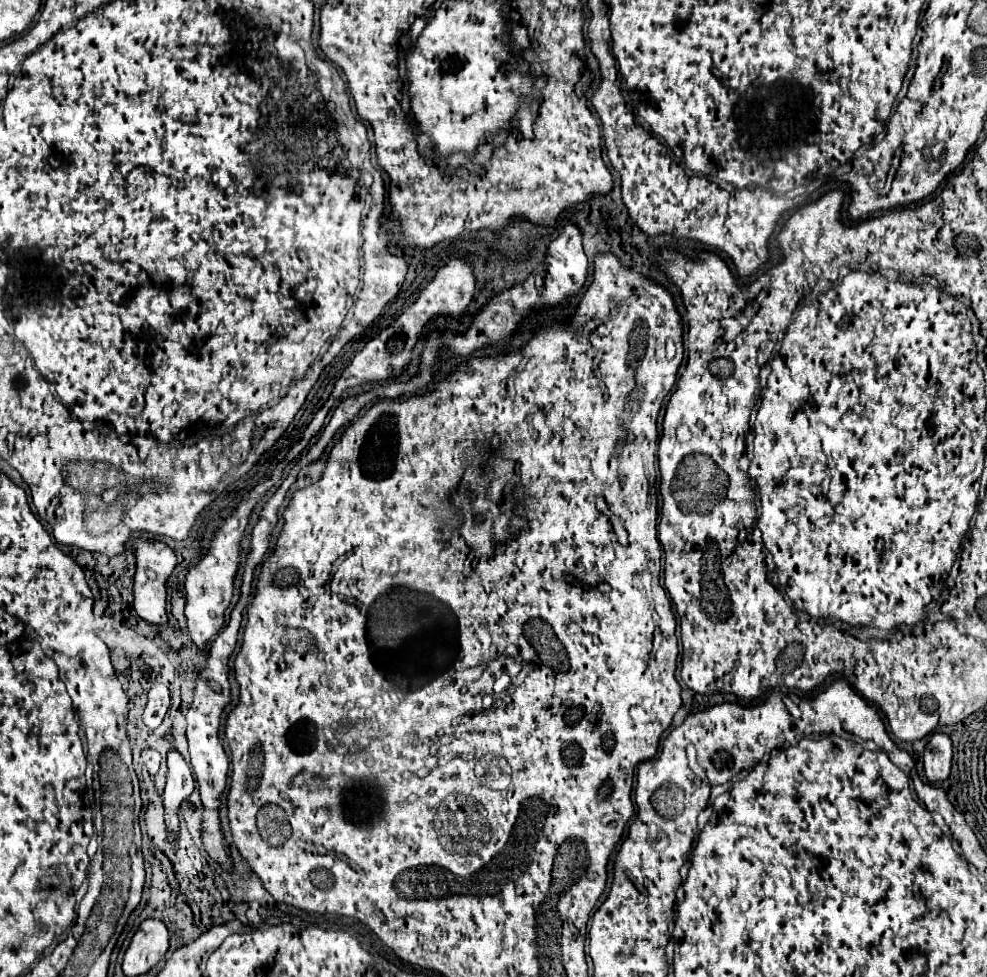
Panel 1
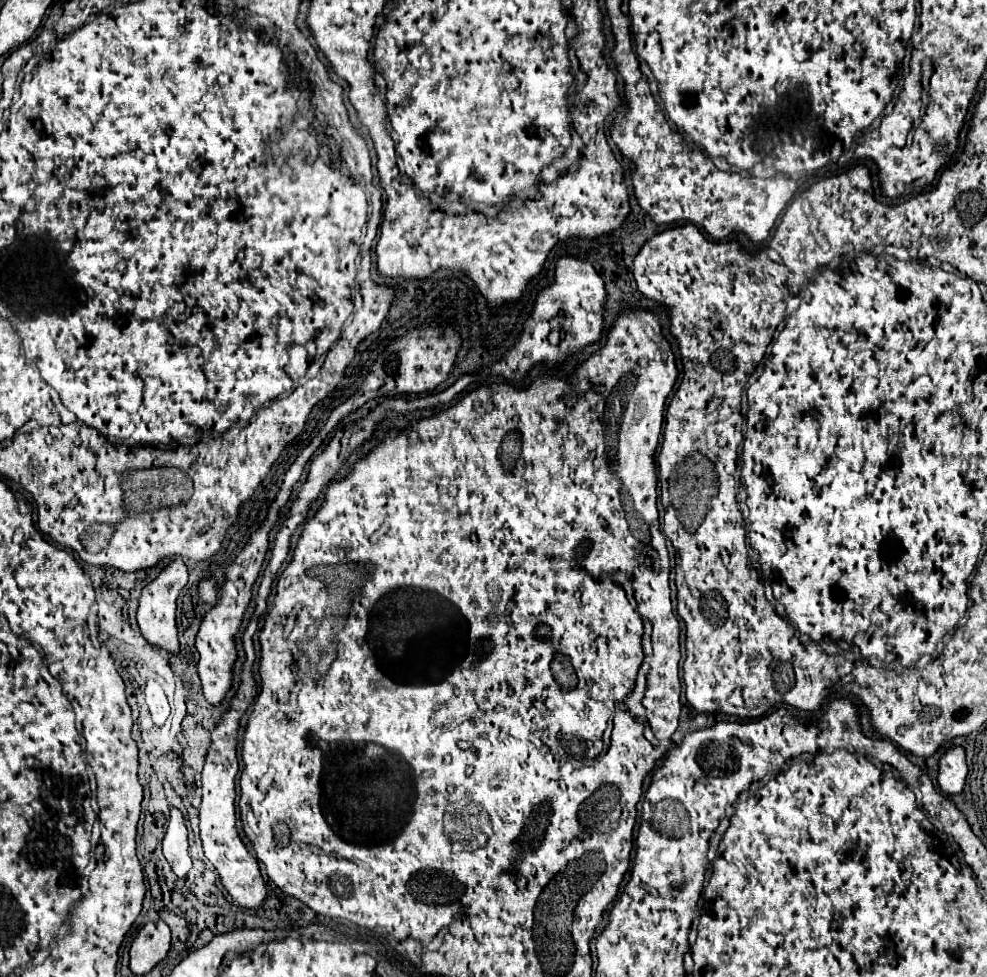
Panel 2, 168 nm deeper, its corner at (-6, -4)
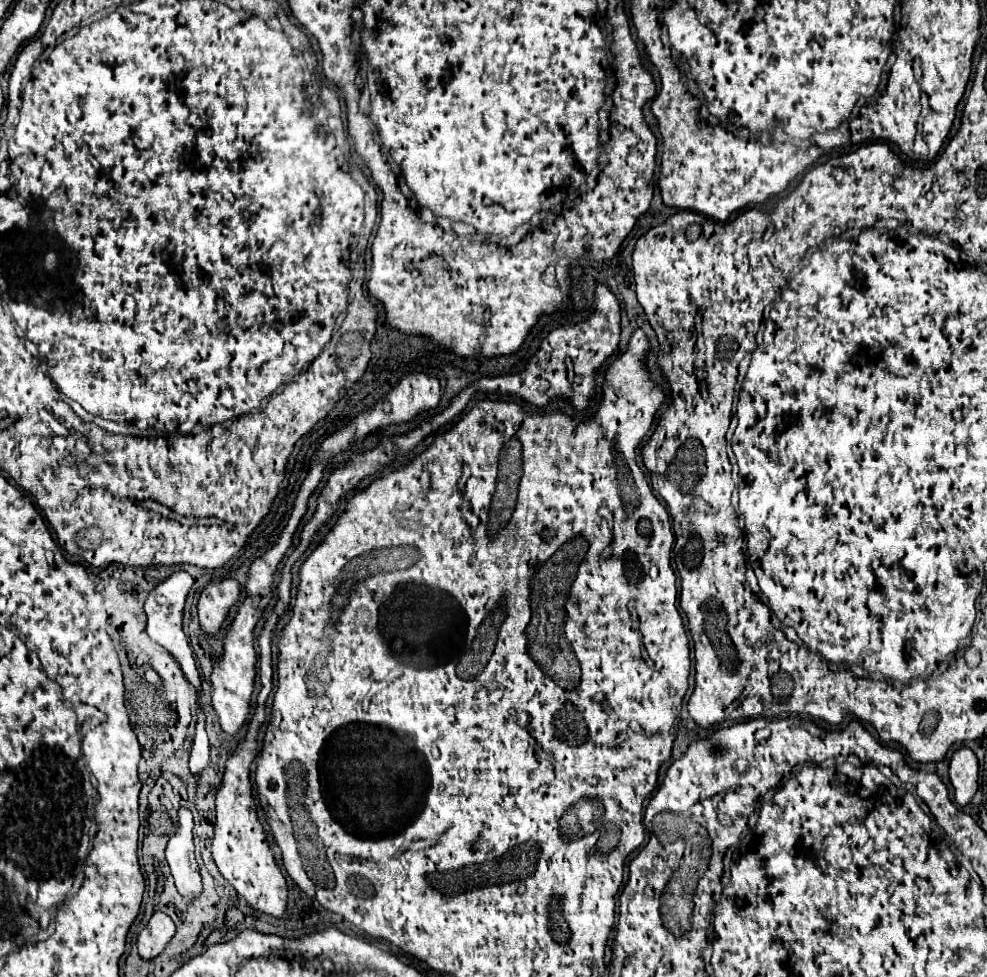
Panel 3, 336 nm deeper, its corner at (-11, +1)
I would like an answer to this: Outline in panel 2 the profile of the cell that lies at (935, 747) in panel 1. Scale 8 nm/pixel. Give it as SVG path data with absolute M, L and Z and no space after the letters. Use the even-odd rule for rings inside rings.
M951 747L939 761L939 787L945 795L957 795L965 787L967 779L967 761L963 747Z

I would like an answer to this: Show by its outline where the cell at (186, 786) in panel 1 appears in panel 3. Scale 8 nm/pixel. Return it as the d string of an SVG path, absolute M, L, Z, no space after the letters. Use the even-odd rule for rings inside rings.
M188 808L178 810L178 830L168 840L166 860L174 876L176 888L186 898L196 898L202 890L202 880L198 864L194 860L194 842L192 842L192 812Z

